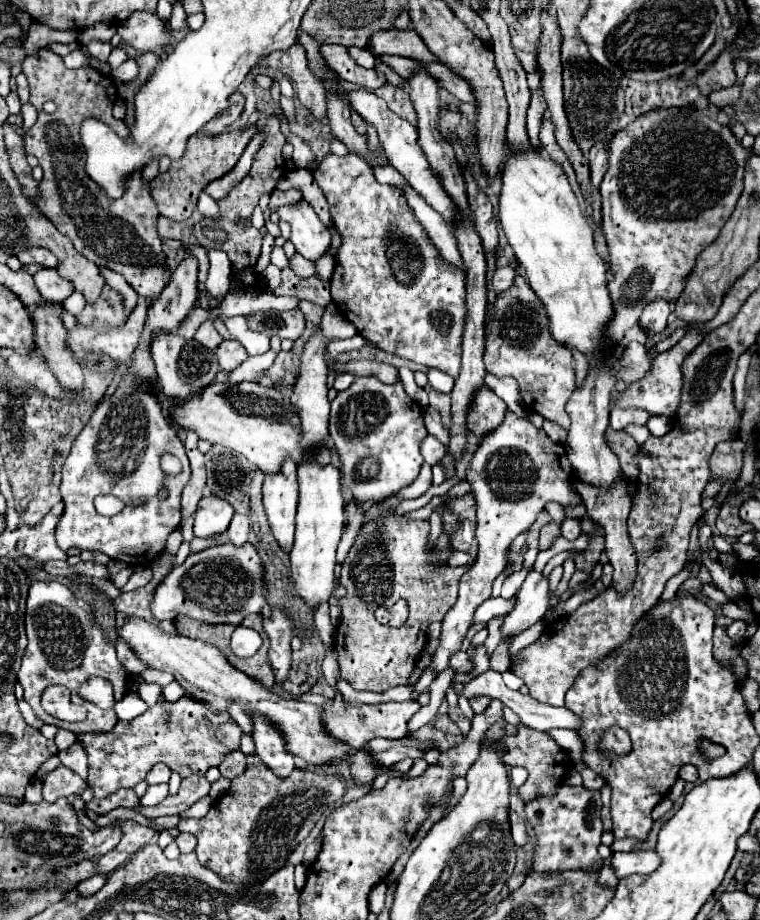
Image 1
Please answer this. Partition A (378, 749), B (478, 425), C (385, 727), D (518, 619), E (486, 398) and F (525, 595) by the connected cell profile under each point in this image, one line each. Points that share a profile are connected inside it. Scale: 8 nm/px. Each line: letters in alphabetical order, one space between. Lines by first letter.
A
B E
C
D F

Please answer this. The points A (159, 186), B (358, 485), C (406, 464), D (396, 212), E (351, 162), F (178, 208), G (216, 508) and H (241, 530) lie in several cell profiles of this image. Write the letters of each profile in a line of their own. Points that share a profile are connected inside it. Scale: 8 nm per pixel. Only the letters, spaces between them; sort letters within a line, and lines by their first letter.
A F
B C
D E
G
H

